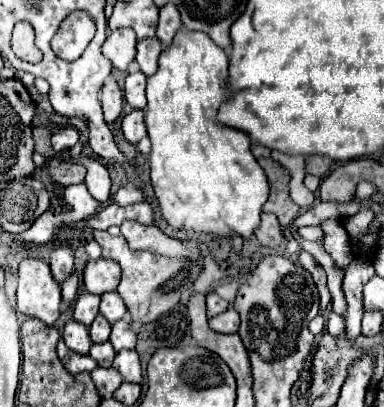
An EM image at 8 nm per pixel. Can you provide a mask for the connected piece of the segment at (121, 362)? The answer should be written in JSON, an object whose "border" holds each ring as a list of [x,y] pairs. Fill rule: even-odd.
{"border":[[[121,350],[113,360],[113,368],[117,368],[125,382],[141,382],[141,364],[135,350]]]}

